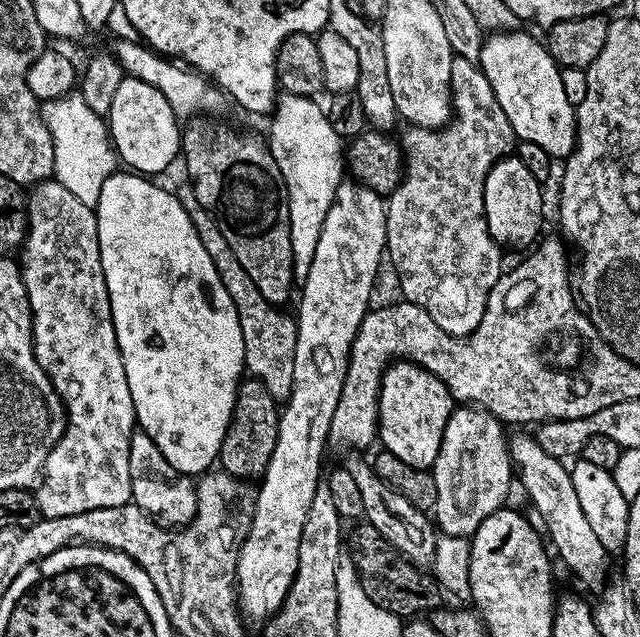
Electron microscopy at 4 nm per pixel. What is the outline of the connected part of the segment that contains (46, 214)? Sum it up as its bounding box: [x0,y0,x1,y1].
[21,177,137,519]

